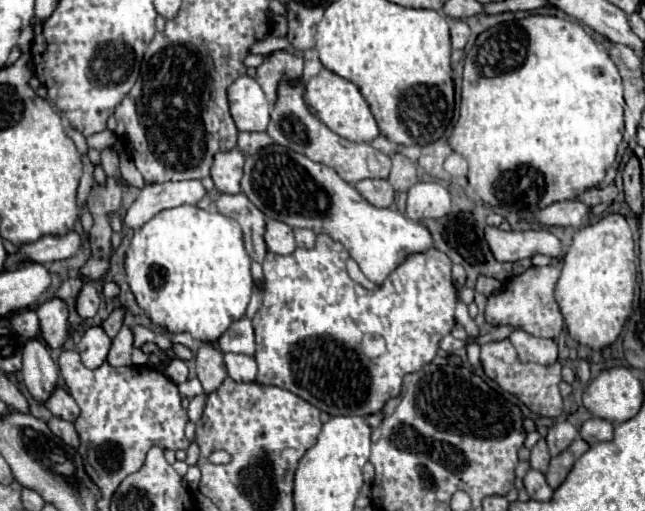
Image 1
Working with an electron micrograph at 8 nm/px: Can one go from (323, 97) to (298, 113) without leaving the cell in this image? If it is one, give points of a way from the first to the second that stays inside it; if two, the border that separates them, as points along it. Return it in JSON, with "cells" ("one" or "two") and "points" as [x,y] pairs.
{"cells":"two","points":[[304,82],[305,103],[320,122],[323,122],[332,132],[346,140],[370,143]]}

